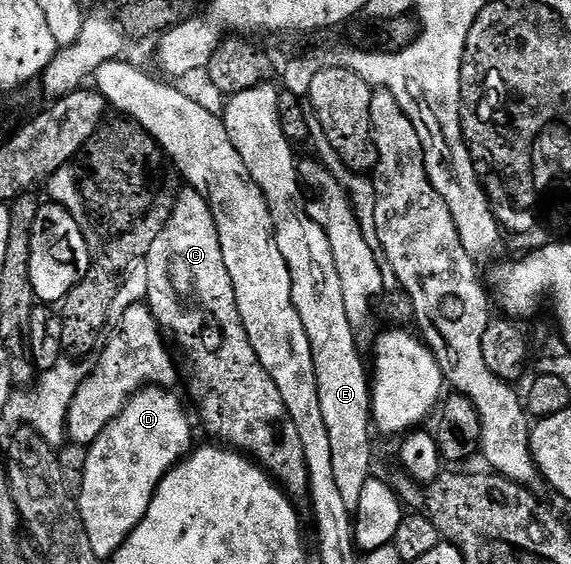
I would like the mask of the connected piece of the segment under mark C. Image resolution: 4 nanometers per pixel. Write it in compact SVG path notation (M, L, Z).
M186 190L182 197L179 195L175 199L172 214L168 218L160 238L156 238L156 242L152 242L152 246L146 255L144 266L148 270L148 290L144 293L144 298L150 311L158 320L159 328L169 333L171 337L174 335L178 339L179 346L186 351L187 358L194 363L194 388L198 391L198 408L202 411L203 426L215 436L211 436L215 441L241 452L261 464L291 497L305 497L310 491L310 475L308 474L308 466L304 456L304 445L300 442L300 430L296 430L296 422L292 422L288 406L284 404L284 398L280 398L280 390L276 390L276 382L272 382L268 370L264 370L260 358L256 358L256 350L252 350L252 342L248 338L240 318L240 310L236 302L236 290L232 286L232 274L228 274L228 266L224 266L224 250L220 250L220 234L214 225L214 215L210 209L209 202L199 192Z

